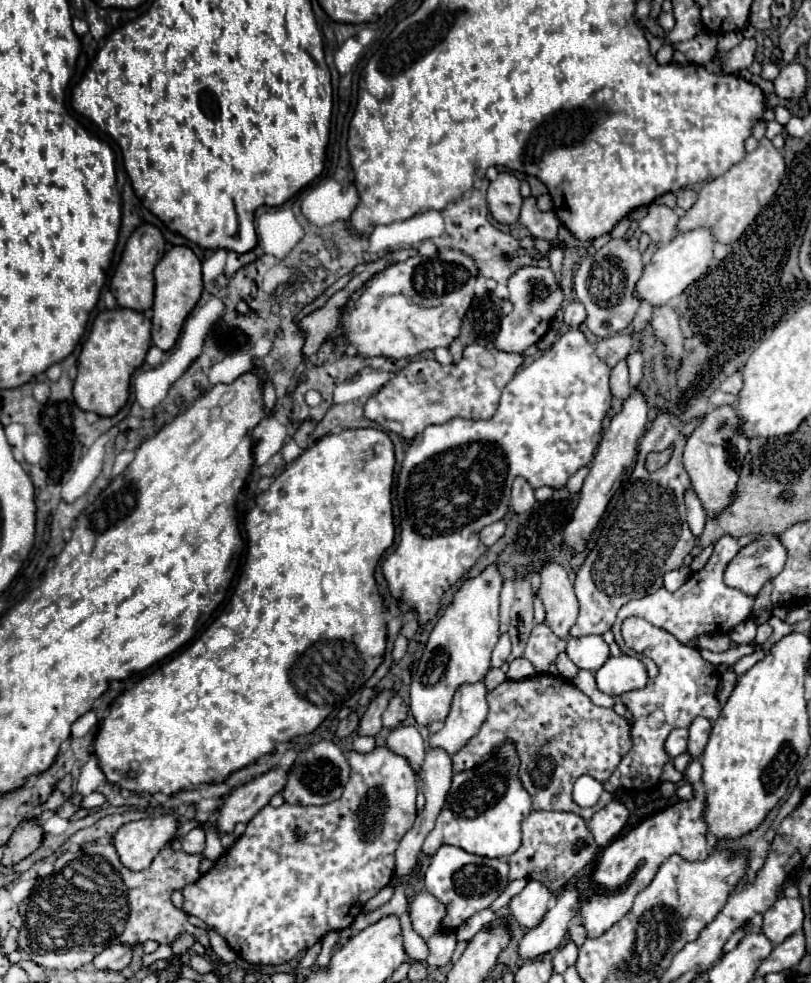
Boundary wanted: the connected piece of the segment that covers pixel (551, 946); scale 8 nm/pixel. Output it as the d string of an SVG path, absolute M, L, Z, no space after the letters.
M568 888L558 896L556 904L546 912L540 924L530 928L522 936L518 944L518 956L524 960L534 960L546 952L556 950L566 936L570 920L576 914L578 914L578 892L574 888Z

